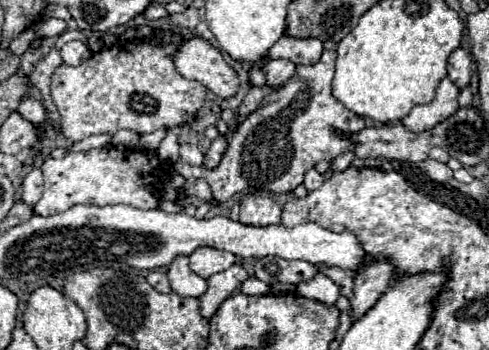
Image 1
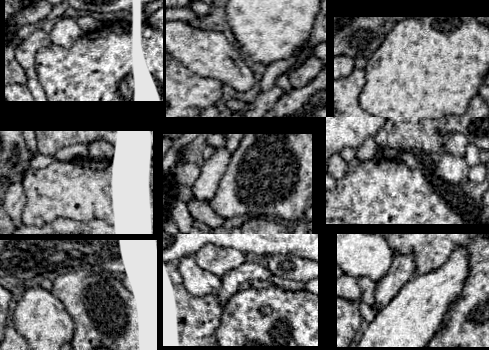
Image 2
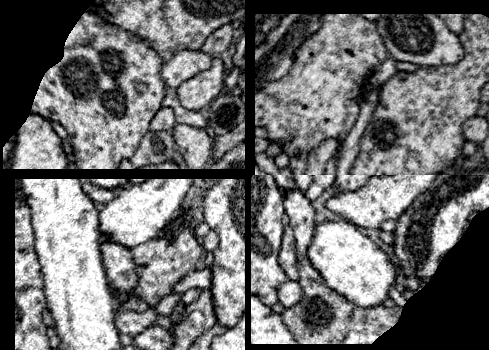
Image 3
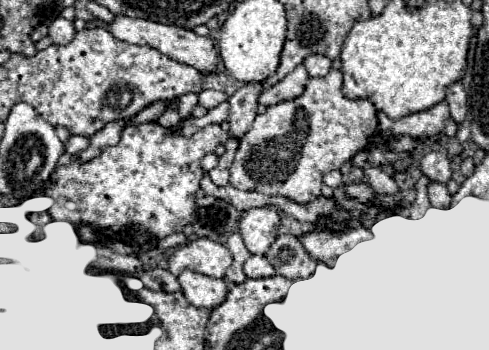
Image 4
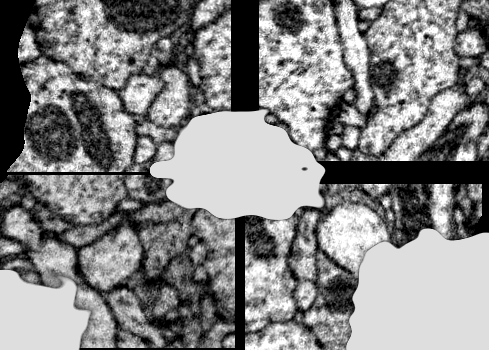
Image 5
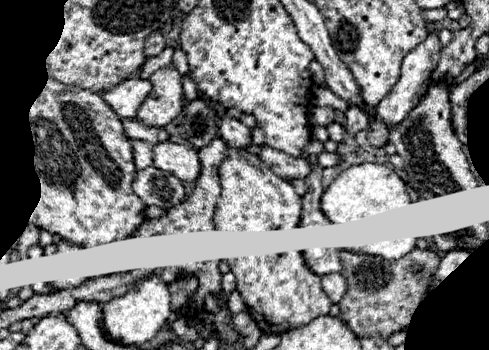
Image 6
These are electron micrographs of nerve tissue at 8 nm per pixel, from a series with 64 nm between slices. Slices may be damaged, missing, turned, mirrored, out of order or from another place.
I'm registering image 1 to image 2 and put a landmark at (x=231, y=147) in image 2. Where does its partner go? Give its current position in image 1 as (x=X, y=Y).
(x=232, y=131)

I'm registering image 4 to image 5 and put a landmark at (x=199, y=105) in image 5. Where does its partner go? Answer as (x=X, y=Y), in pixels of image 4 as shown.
(x=192, y=230)

